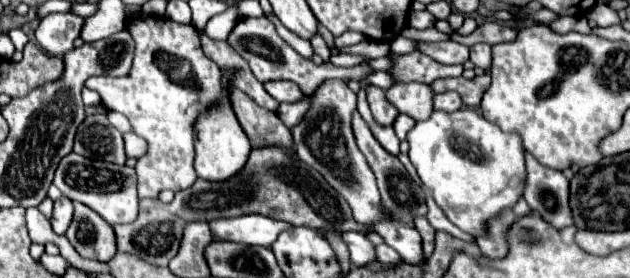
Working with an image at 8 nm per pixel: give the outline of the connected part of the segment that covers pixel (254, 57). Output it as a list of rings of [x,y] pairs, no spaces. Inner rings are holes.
[[[266,16],[260,18],[240,18],[238,24],[234,26],[234,30],[228,36],[230,46],[250,64],[250,70],[254,72],[254,76],[260,82],[268,82],[268,80],[290,80],[294,84],[300,86],[300,90],[310,96],[312,90],[316,90],[324,80],[332,80],[332,78],[340,78],[340,80],[356,80],[364,86],[366,78],[374,72],[370,66],[354,66],[354,68],[338,68],[334,64],[320,64],[316,66],[312,60],[302,58],[292,46],[288,46],[276,32],[272,20],[268,20]]]

